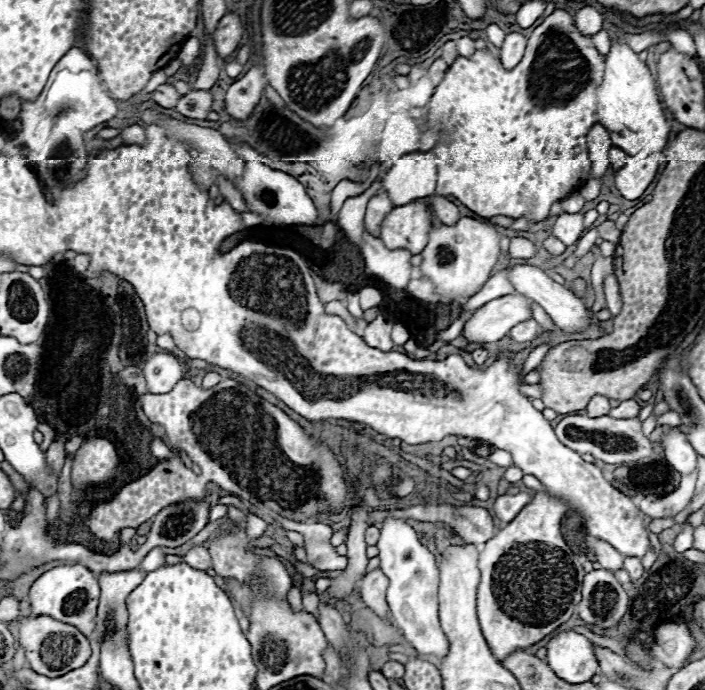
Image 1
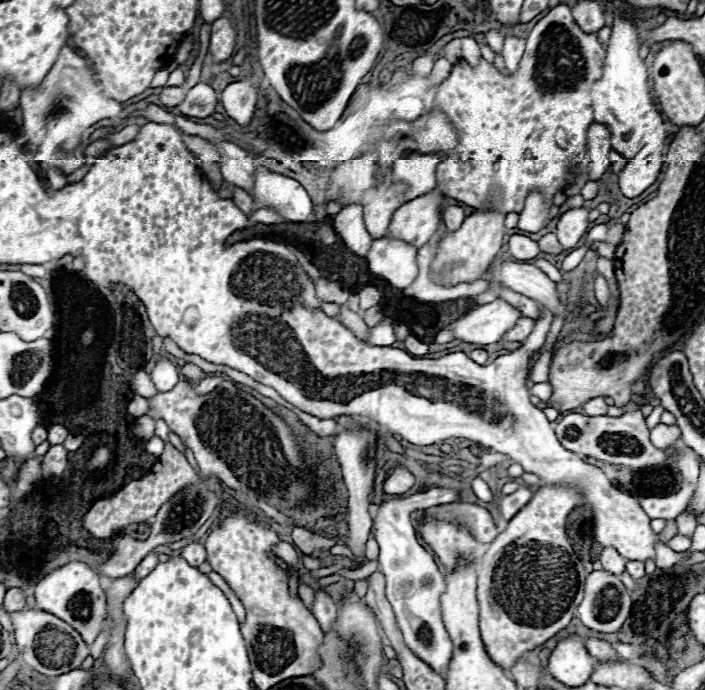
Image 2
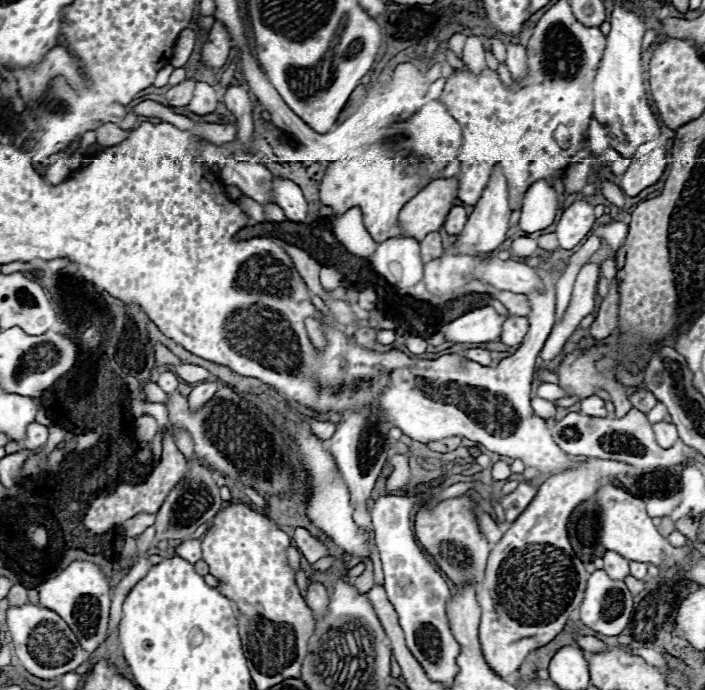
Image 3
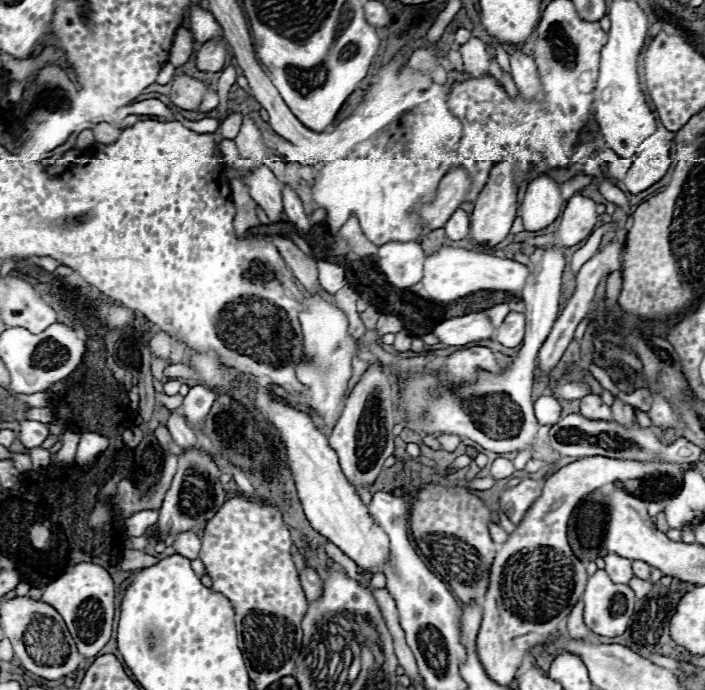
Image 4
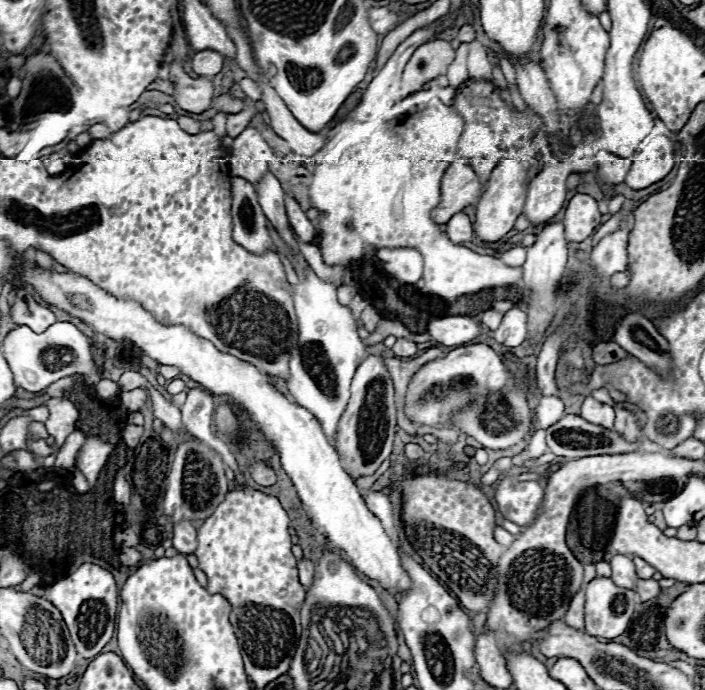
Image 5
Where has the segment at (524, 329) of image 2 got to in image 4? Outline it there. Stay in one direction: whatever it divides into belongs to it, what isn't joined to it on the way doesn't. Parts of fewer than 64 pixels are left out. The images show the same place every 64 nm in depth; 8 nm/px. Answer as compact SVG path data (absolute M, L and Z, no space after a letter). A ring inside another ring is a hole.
M510 312L506 316L506 320L500 324L494 340L498 340L500 344L508 346L508 348L516 348L522 344L524 338L524 328L526 328L526 318L520 312Z

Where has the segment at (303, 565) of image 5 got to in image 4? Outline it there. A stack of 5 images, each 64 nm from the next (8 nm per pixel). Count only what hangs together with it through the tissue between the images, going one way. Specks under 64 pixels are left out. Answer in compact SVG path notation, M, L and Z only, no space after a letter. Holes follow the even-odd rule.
M310 566L304 568L300 582L302 582L302 588L304 588L308 602L314 602L314 600L318 600L318 596L322 596L322 580L318 578L318 574Z

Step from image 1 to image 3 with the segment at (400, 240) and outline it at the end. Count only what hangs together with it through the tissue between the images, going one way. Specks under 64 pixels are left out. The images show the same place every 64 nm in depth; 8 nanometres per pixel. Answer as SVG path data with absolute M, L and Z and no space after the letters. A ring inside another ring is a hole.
M434 180L430 182L414 200L402 208L398 214L398 226L406 232L408 238L418 242L424 240L426 234L438 232L446 220L446 214L454 206L456 200L456 180Z

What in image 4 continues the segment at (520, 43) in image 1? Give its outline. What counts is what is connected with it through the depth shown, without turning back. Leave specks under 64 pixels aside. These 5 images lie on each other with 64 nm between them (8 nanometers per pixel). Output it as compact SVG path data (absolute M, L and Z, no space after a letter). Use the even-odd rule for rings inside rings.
M508 48L512 78L522 96L532 96L538 90L538 70L530 56L526 56L520 48Z

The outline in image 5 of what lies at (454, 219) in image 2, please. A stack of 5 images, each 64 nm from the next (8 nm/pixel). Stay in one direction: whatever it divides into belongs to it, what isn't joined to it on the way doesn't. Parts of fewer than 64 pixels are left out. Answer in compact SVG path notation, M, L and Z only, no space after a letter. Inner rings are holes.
M464 212L454 214L448 222L446 222L446 234L452 242L460 244L460 242L468 242L472 238L472 222Z

